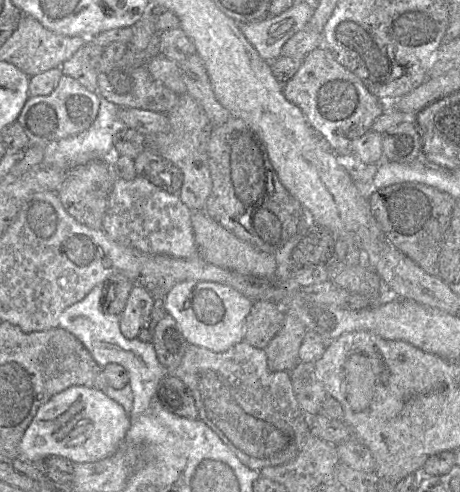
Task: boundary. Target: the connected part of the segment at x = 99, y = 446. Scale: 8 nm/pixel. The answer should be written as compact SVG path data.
M72 386L38 409L21 439L18 459L35 463L49 456L59 456L74 464L100 461L116 452L129 427L129 414L103 391Z

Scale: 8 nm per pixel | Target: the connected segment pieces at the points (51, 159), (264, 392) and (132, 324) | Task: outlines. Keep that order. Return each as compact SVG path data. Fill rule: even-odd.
M100 98L100 108L94 123L88 129L79 134L61 140L52 141L45 145L44 158L42 166L40 167L68 169L70 168L70 162L75 159L75 157L81 154L98 154L105 158L102 160L105 161L113 170L113 157L116 155L114 152L114 138L125 128L127 127L119 118L119 107L105 98Z
M245 340L221 353L190 344L180 365L169 374L181 379L190 390L198 411L198 419L211 428L241 463L251 470L259 471L264 467L290 462L311 432L309 417L295 397L290 373L272 372L268 368L265 350L255 348Z
M135 284L121 314L120 331L127 339L135 339L149 320L155 298L143 286Z

